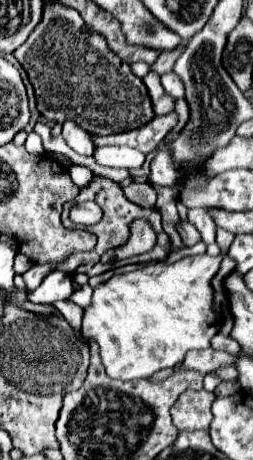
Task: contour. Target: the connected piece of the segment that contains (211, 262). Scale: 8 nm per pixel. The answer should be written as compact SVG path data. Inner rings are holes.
M217 228L216 238L221 248L219 257L191 255L183 257L171 265L167 263L147 263L145 267L115 275L107 283L101 283L93 291L93 303L83 313L83 329L81 333L87 339L95 339L101 347L101 361L111 379L133 381L133 379L149 379L153 373L173 367L185 359L185 353L191 349L207 349L213 335L219 333L221 319L219 313L213 311L213 287L211 279L219 271L219 263L233 242L234 235L222 228Z

